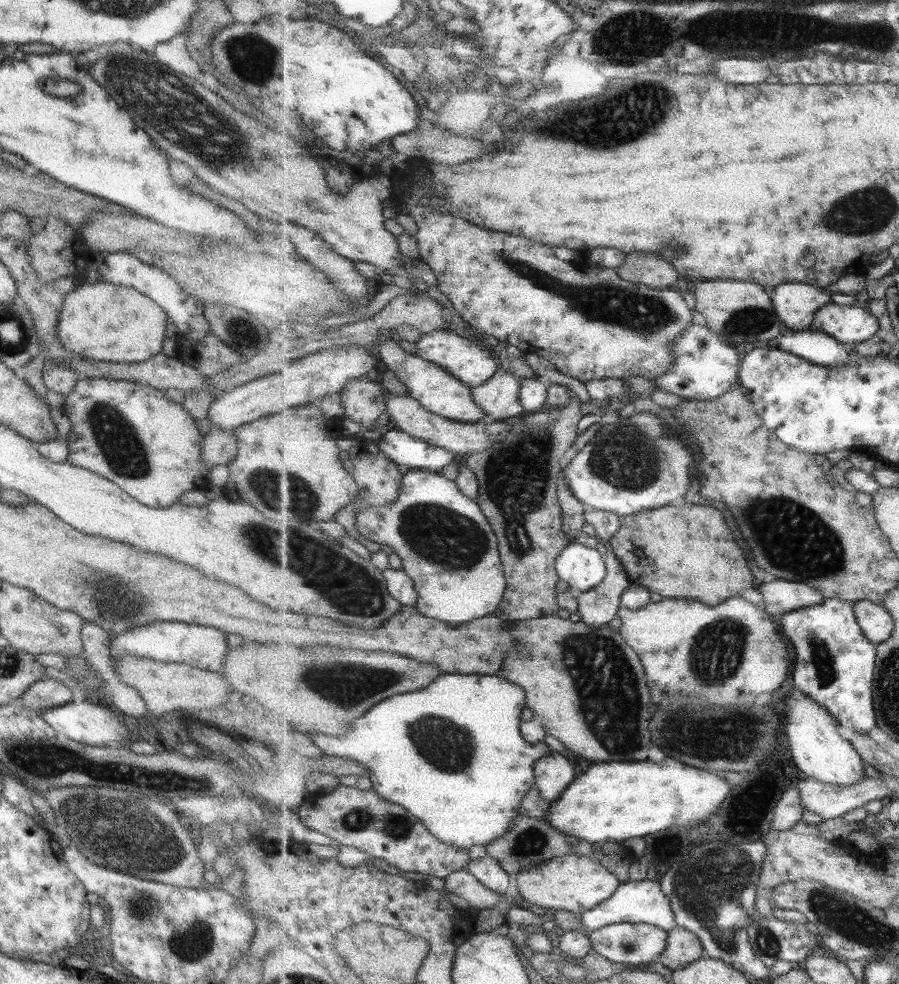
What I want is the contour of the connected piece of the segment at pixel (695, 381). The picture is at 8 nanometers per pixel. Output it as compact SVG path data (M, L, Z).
M691 323L672 342L674 361L654 384L657 389L691 400L715 400L739 383L740 365L743 359L738 350L721 342L721 336L707 326Z

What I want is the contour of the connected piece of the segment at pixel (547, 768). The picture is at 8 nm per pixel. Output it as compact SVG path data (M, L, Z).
M549 751L534 764L534 769L535 786L541 798L549 804L560 799L577 774L569 752L563 756L559 752Z

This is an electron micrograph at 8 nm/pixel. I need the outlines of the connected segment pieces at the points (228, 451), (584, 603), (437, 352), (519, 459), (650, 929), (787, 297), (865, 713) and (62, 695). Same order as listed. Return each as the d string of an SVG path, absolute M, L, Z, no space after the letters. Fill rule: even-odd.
M211 428L203 437L200 448L201 461L210 465L210 469L217 465L226 465L235 459L237 440L231 431Z
M608 548L605 559L609 571L602 584L576 594L581 620L588 625L605 626L613 622L622 606L623 594L633 584L612 549Z
M456 329L448 330L425 330L420 339L416 342L416 355L443 366L447 372L455 375L465 386L475 388L487 382L495 371L501 366L495 354L489 357L483 344L475 344L468 340L463 332Z
M575 400L569 408L543 409L539 413L523 415L514 420L507 440L494 444L491 450L462 460L478 477L480 489L476 501L499 540L508 585L494 615L505 621L543 618L555 615L559 610L555 584L560 576L556 562L571 541L563 533L558 486L564 482L564 454L579 437L579 424L583 418L580 406L581 400Z
M621 922L611 924L589 933L594 950L612 962L636 967L645 967L658 962L661 955L667 951L669 931L644 923Z
M795 282L795 284L777 286L773 293L773 302L775 302L775 312L777 312L780 320L785 322L784 328L793 332L801 332L801 330L810 329L818 310L832 302L832 295L825 293L822 287L815 288L815 286L809 286L809 284Z
M826 598L822 603L785 613L780 617L780 632L794 648L796 659L793 670L793 686L805 695L815 699L831 711L840 725L854 732L869 733L877 726L877 712L874 706L874 683L878 647L866 637L858 623L855 602L840 598Z
M44 678L33 682L19 698L24 702L24 707L34 710L37 714L41 709L61 706L75 699L75 696L65 684Z

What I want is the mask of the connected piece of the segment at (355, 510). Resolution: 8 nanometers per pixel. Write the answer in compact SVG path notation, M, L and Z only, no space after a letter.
M357 442L356 445L349 447L348 449L340 450L340 456L343 467L345 467L349 472L349 475L358 482L360 493L359 500L357 502L352 502L340 513L337 513L334 520L344 527L345 532L351 539L361 543L361 545L367 548L370 553L379 552L382 544L365 538L365 536L362 536L357 530L358 514L365 509L393 505L394 502L397 502L400 497L405 470L389 461L377 444L366 445L365 443Z

